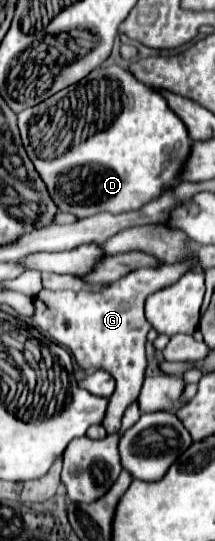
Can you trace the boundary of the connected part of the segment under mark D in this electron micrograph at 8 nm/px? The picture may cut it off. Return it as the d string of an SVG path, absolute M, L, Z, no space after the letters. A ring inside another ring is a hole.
M120 66L96 68L78 84L72 84L38 106L20 112L18 128L28 158L46 184L54 204L60 212L70 212L76 218L86 218L96 212L120 214L142 208L158 198L168 186L174 186L192 144L188 130L168 108L166 100ZM60 176L66 176L66 182L60 182Z

